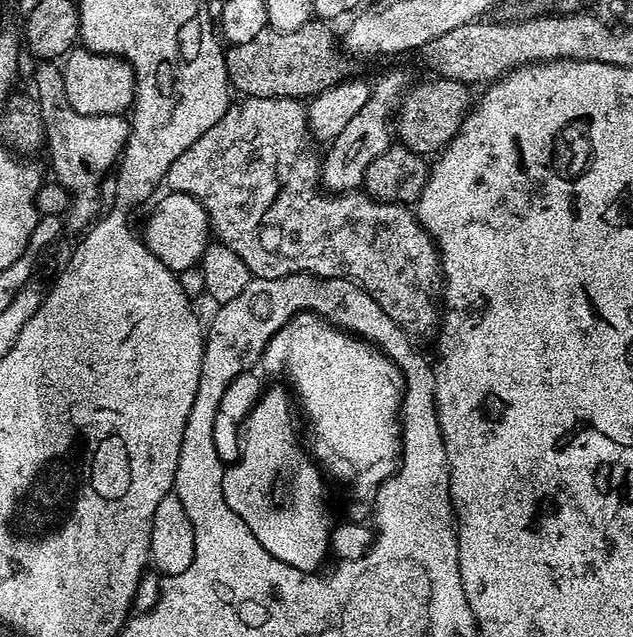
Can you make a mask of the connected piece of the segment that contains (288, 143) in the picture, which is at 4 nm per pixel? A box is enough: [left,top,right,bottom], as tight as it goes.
[165,96,441,339]

